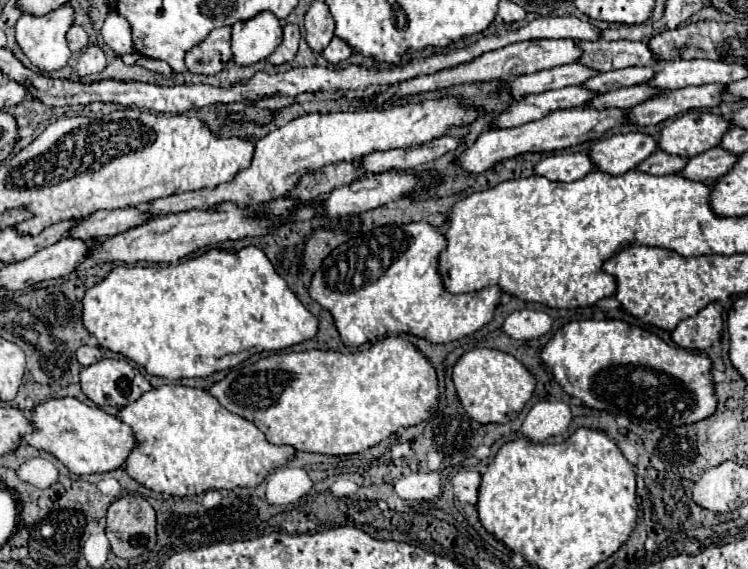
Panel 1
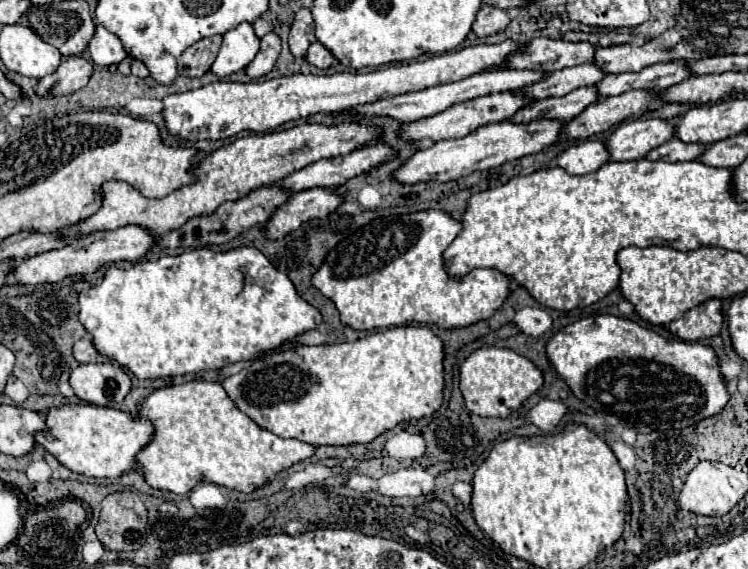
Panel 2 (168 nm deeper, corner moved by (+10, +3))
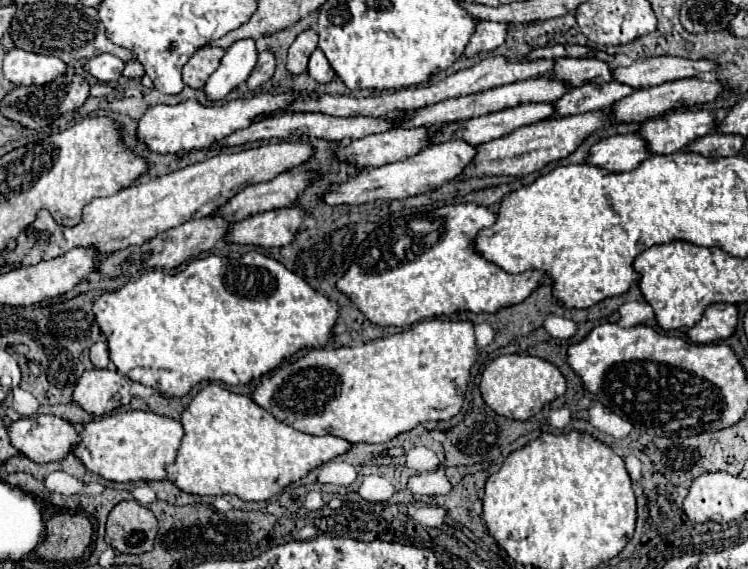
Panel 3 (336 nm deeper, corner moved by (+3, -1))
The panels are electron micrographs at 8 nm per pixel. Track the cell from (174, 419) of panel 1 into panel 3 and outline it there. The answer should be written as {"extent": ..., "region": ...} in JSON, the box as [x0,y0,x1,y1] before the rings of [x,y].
{"extent":[168,384,352,500],"region":[[[208,384],[202,388],[190,402],[190,406],[182,414],[184,440],[178,450],[174,464],[170,464],[168,480],[174,482],[180,490],[198,496],[222,496],[234,494],[242,500],[268,500],[282,492],[288,484],[304,478],[314,468],[330,462],[336,456],[342,456],[352,448],[352,444],[338,436],[312,436],[300,432],[280,420],[276,420],[268,410],[260,408],[250,396],[234,394],[220,384]]]}

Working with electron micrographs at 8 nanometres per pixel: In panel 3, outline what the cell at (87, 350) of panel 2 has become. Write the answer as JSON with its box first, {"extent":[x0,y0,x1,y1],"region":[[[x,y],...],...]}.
{"extent":[90,338,110,368],"region":[[[100,338],[92,348],[90,348],[90,360],[96,368],[108,368],[110,364],[110,350],[106,338]]]}

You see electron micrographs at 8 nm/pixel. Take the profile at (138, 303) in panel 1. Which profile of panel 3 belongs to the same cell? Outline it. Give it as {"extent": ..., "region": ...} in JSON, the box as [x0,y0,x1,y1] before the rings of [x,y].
{"extent":[94,252,338,398],"region":[[[246,252],[238,260],[220,258],[220,256],[208,256],[208,258],[202,258],[202,260],[194,260],[184,270],[174,272],[174,274],[164,272],[164,270],[152,270],[152,272],[144,274],[140,280],[128,282],[124,288],[120,288],[116,292],[102,294],[94,302],[94,314],[96,314],[96,322],[98,322],[100,330],[102,330],[102,334],[108,338],[110,360],[114,362],[118,372],[122,372],[126,378],[130,378],[134,382],[156,388],[166,398],[182,398],[200,382],[224,382],[224,384],[230,384],[230,386],[250,384],[252,380],[256,380],[260,376],[266,376],[268,372],[278,368],[286,358],[294,356],[296,352],[300,352],[304,348],[322,348],[322,346],[330,344],[334,340],[332,330],[334,330],[334,324],[336,324],[336,318],[338,318],[338,304],[328,300],[320,292],[316,292],[304,278],[290,272],[278,260],[274,260],[270,256],[264,256],[264,254],[258,254],[258,252]]]}

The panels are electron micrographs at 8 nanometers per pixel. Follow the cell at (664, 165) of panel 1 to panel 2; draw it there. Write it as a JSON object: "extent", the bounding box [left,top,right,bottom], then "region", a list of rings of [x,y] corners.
{"extent":[645,138,705,162],"region":[[[677,138],[653,148],[645,158],[647,160],[663,160],[663,162],[689,162],[697,160],[699,154],[705,150],[705,144],[685,144]]]}

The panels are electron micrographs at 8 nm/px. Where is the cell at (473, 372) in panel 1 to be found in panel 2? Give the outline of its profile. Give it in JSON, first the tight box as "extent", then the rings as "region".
{"extent":[459,348,543,418],"region":[[[479,348],[469,354],[459,366],[459,390],[465,400],[465,408],[477,416],[507,418],[515,412],[533,392],[543,384],[543,374],[537,366],[507,348]]]}

